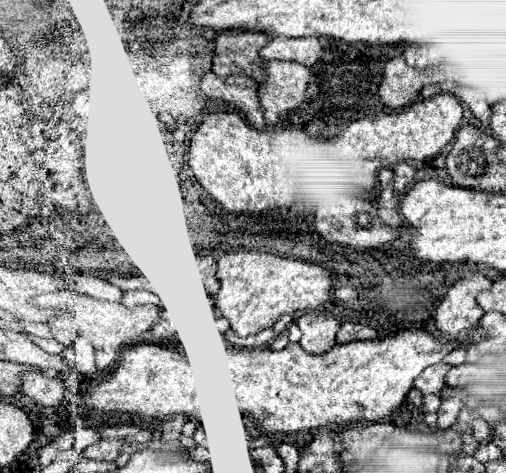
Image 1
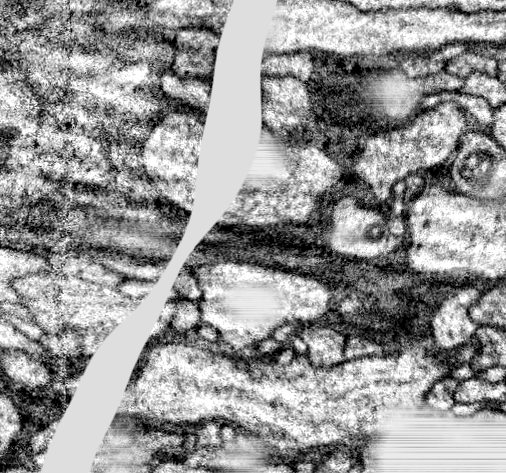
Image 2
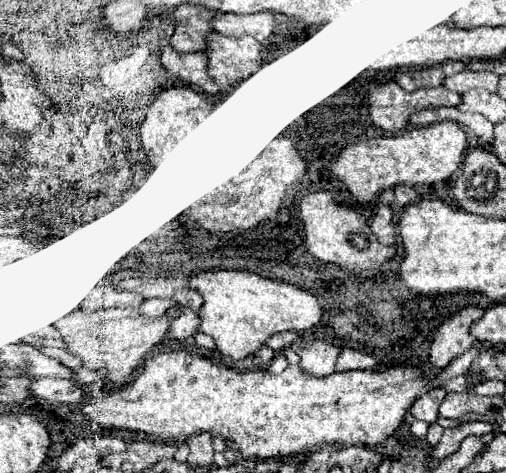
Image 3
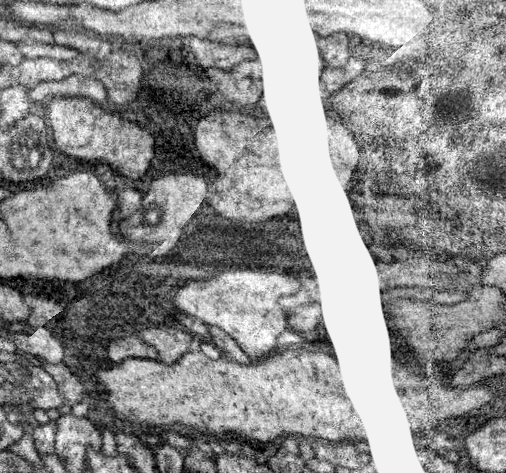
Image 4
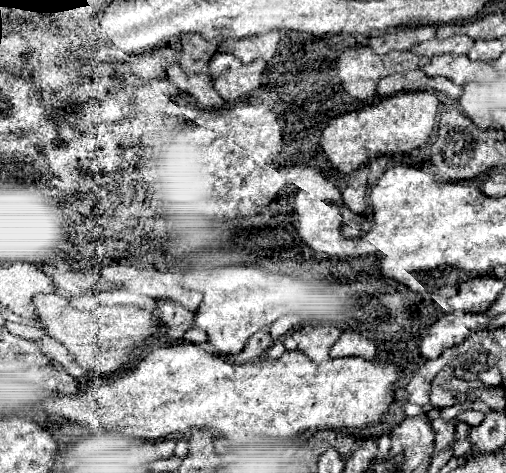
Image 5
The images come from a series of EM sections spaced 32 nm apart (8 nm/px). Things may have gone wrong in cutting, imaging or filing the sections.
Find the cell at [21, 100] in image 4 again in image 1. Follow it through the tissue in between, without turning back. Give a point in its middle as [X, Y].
[505, 122]

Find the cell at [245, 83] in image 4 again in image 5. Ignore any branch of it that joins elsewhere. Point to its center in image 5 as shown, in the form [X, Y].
[233, 79]

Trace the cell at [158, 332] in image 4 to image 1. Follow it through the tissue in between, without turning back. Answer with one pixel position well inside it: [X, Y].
[319, 332]

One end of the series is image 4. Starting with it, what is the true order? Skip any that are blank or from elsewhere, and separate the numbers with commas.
4, 5, 3, 2, 1

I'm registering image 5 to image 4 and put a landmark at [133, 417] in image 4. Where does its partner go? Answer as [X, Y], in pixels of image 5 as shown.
[361, 416]

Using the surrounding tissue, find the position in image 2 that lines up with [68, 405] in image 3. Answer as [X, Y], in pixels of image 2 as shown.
[35, 383]

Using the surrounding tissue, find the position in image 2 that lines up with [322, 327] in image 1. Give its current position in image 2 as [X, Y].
[327, 342]

